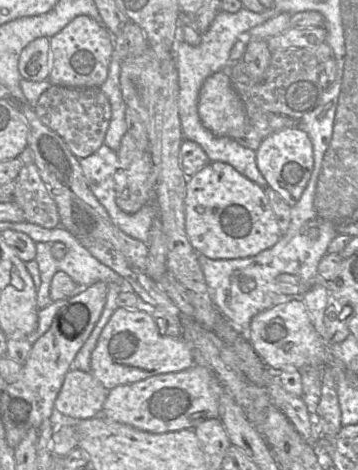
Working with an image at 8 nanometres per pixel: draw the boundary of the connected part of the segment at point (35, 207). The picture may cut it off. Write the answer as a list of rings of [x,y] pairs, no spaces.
[[[24,164],[16,180],[16,203],[22,210],[25,222],[39,225],[47,229],[60,226],[60,216],[54,199],[41,179],[35,164]]]

